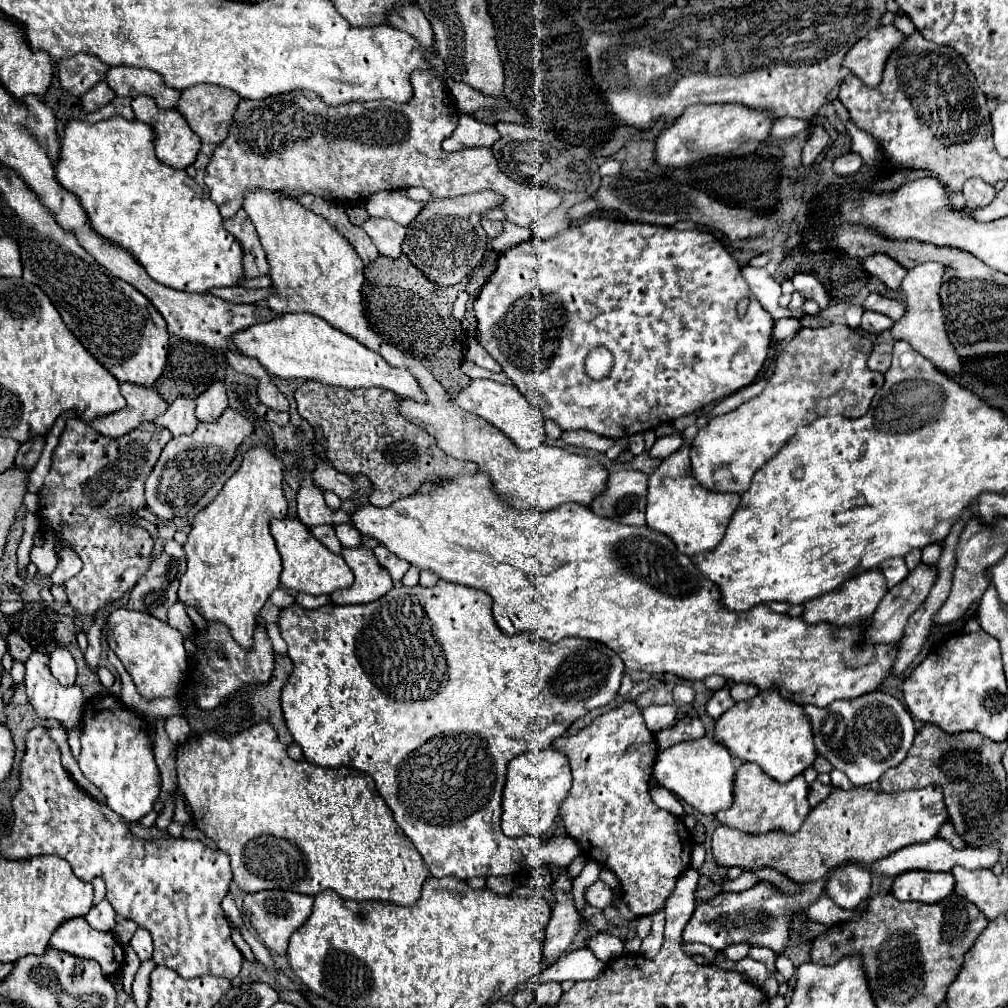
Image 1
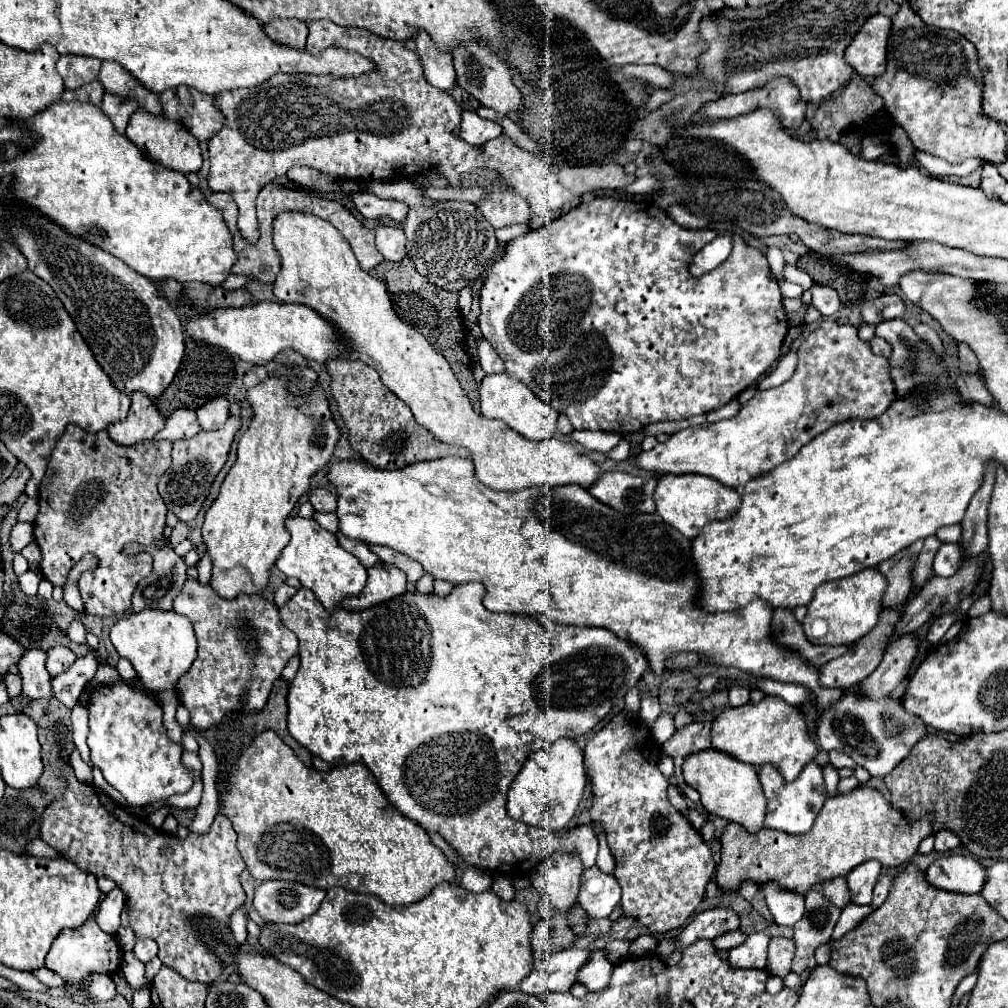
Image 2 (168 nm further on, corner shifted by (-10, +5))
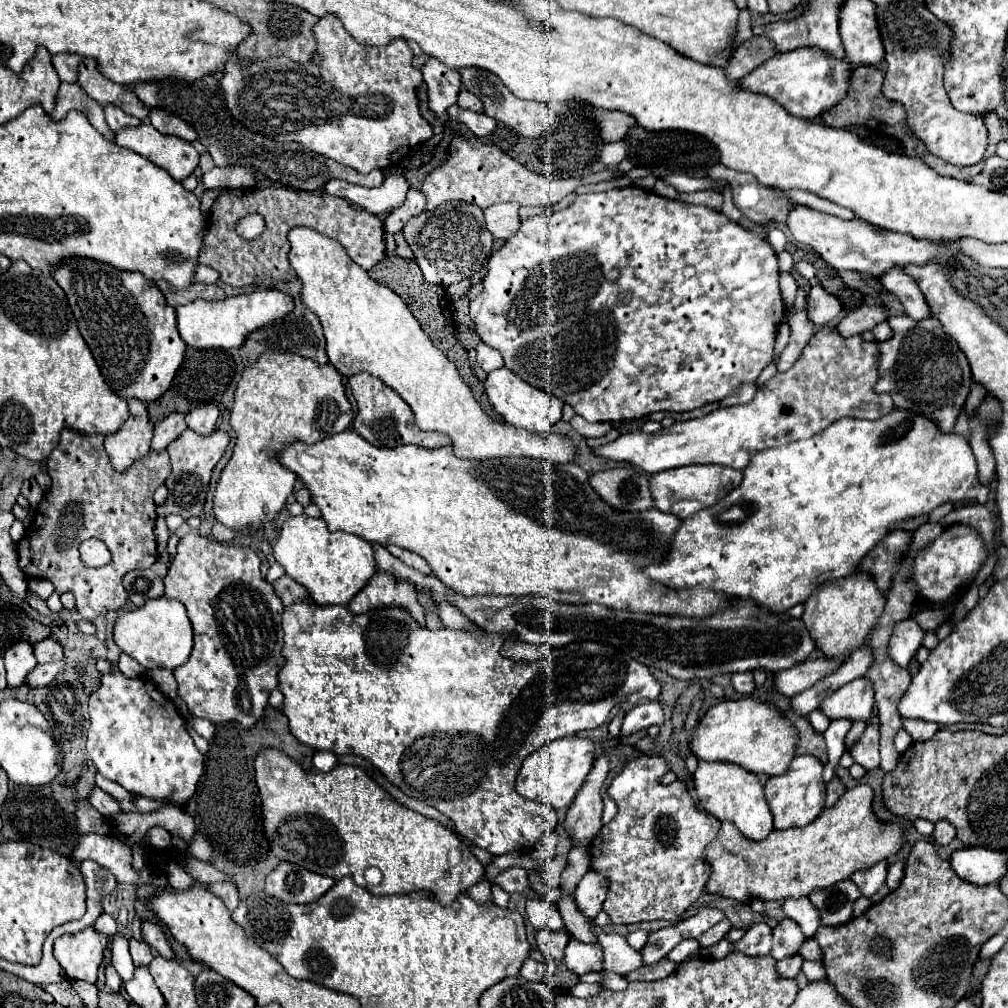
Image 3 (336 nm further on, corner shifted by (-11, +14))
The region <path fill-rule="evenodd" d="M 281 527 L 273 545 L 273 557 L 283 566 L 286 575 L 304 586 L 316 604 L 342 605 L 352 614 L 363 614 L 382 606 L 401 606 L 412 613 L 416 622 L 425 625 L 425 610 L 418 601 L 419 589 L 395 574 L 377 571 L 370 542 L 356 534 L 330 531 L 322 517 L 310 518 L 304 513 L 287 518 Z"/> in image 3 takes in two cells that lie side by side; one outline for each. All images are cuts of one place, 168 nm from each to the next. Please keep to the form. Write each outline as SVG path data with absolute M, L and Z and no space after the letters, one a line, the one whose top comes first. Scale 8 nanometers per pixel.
M302 513L287 518L281 527L273 545L273 557L283 566L286 575L304 586L320 606L347 607L377 572L371 543L356 534L330 531L322 517L310 518Z
M377 571L347 608L352 614L363 614L377 607L401 606L412 613L416 622L425 625L425 610L418 601L418 590L413 582L395 577L392 573Z

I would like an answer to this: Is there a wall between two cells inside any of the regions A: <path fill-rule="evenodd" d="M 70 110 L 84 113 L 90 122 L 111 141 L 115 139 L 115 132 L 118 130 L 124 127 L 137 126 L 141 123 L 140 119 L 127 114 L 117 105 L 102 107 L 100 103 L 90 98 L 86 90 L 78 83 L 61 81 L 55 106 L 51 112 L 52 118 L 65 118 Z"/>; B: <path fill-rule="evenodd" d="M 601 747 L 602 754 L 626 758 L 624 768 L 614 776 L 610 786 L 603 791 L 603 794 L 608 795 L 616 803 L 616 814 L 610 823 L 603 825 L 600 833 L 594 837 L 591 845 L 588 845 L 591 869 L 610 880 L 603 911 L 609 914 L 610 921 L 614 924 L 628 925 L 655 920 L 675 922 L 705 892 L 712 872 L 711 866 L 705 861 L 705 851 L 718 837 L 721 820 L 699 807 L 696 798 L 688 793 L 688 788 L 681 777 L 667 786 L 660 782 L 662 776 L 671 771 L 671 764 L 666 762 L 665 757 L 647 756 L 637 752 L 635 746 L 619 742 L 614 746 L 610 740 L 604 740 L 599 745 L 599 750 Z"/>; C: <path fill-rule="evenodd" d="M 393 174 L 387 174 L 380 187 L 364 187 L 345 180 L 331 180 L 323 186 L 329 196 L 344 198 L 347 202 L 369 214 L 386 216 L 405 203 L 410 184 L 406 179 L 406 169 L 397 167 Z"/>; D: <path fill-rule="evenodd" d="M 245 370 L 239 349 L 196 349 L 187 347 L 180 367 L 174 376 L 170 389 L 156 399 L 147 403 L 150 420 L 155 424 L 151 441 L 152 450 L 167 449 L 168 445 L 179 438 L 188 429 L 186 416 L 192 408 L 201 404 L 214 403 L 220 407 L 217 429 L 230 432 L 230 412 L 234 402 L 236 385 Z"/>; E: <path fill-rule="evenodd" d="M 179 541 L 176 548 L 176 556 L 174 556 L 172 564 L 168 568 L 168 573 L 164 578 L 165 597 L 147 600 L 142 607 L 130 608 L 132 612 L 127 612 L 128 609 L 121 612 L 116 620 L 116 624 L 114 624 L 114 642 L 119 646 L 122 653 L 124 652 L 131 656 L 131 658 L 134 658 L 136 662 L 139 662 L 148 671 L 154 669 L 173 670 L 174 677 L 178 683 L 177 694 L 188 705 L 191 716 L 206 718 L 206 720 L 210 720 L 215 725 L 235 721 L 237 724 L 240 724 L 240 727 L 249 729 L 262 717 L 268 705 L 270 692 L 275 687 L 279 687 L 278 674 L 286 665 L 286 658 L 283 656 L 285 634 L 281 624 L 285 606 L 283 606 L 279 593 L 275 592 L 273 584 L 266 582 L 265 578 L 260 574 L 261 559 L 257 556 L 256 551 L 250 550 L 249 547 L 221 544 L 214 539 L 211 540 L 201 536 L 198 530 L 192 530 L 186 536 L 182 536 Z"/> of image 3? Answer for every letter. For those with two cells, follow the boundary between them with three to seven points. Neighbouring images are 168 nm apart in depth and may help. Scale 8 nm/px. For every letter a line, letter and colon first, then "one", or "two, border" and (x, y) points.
A: two, border (103, 107), (104, 121), (114, 133)
B: one
C: one
D: two, border (186, 414), (178, 410), (172, 411), (155, 424)
E: two, border (165, 597), (174, 598), (181, 603), (192, 629), (192, 649), (189, 656), (173, 671)

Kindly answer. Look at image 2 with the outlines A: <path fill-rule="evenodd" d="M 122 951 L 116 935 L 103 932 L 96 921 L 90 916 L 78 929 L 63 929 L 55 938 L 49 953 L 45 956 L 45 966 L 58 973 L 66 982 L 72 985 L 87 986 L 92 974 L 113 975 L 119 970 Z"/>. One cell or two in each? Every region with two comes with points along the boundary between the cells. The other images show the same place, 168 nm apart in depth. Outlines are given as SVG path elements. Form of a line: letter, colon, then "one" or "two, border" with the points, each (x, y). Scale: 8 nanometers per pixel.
A: one

